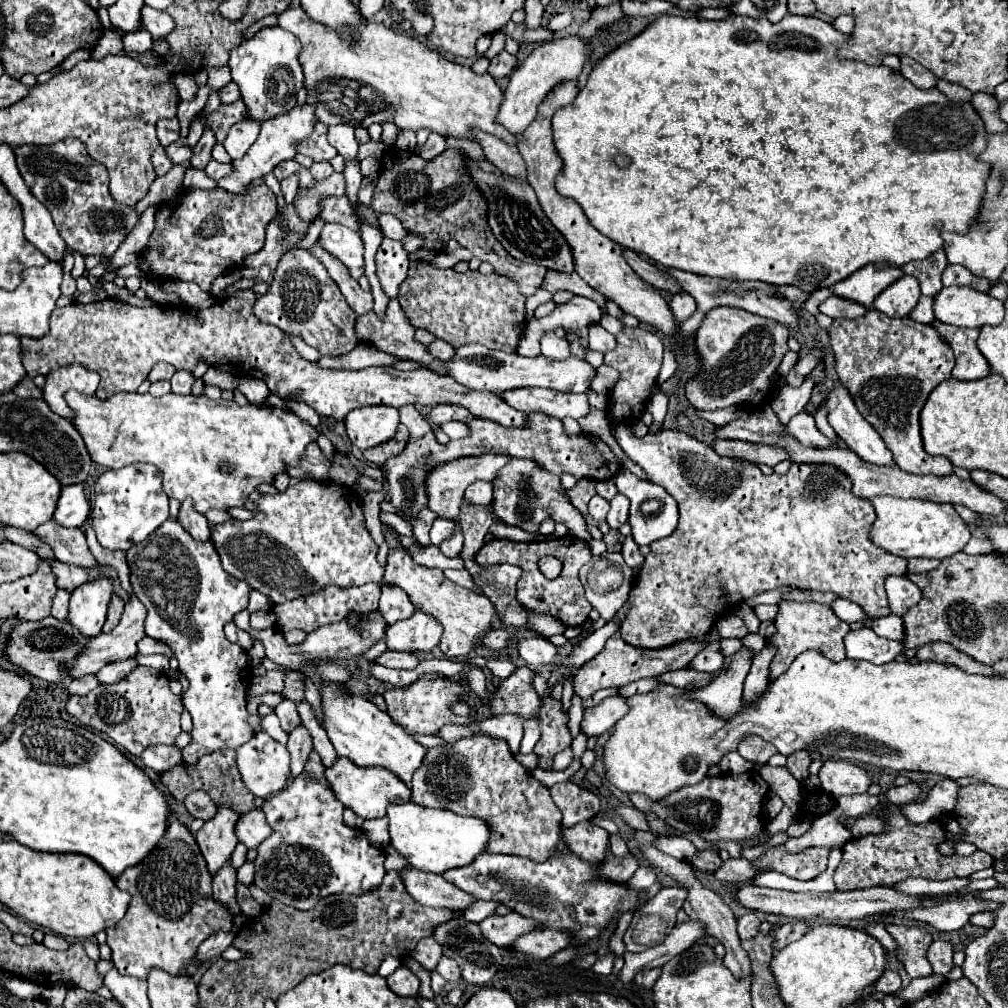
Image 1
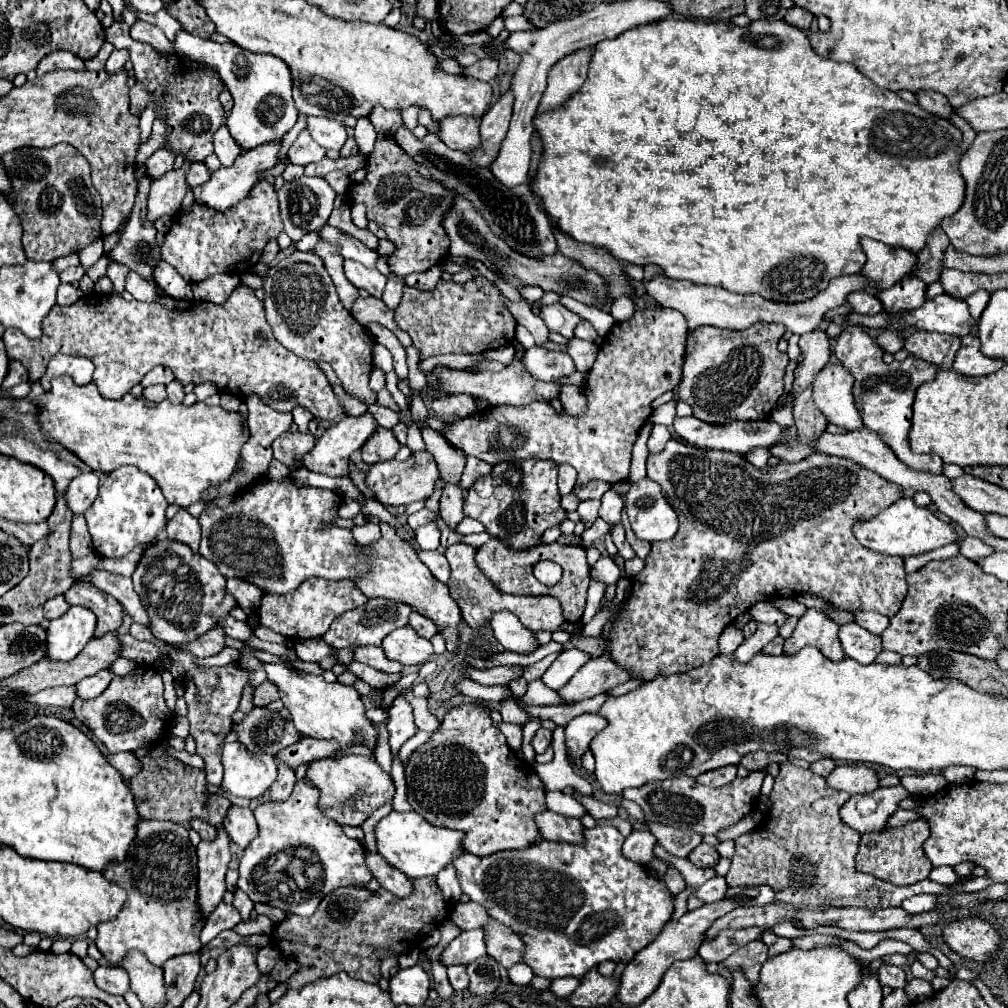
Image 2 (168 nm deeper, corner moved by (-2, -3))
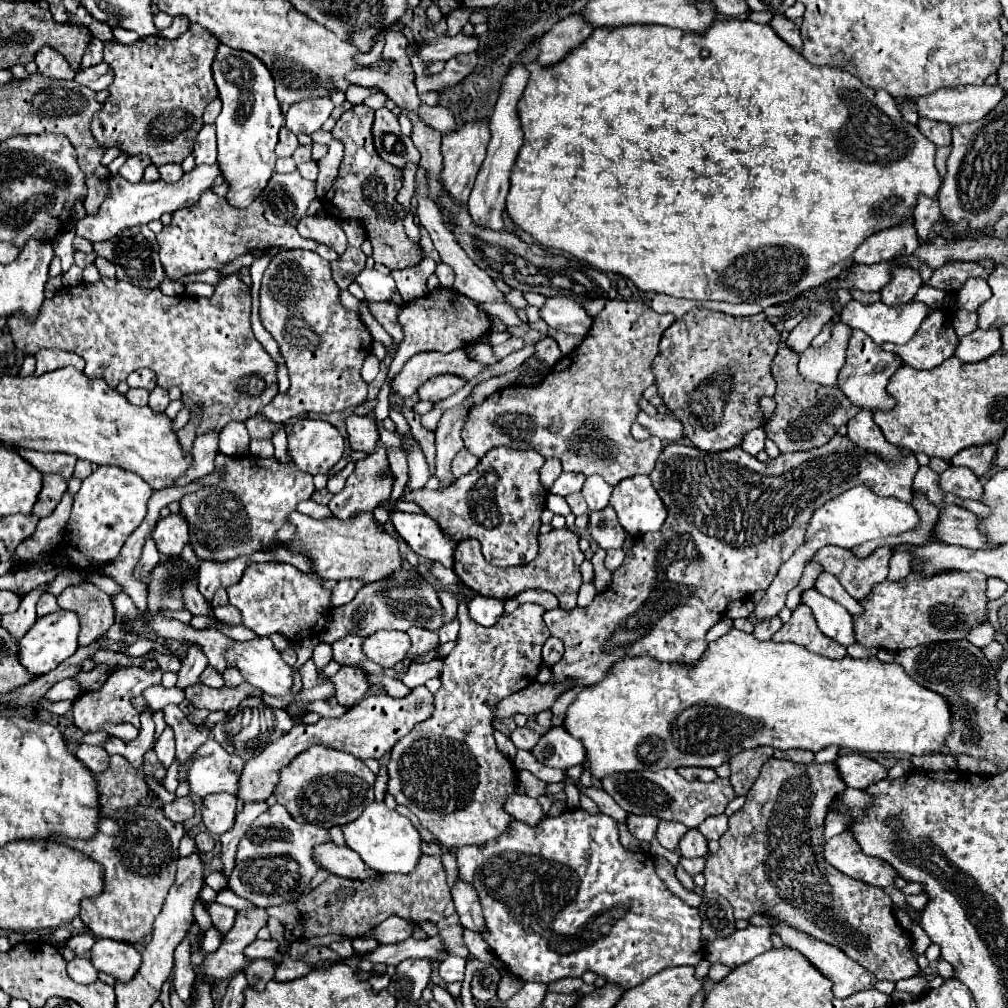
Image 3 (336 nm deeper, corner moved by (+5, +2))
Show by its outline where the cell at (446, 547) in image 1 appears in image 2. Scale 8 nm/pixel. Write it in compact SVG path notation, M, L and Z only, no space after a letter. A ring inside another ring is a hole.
M444 484L440 498L440 516L450 528L454 528L464 518L462 498L464 498L464 490L460 484Z

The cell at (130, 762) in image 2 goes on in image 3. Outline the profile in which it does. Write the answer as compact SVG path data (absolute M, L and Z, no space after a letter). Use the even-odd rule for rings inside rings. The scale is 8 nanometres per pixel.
M79 745L79 749L75 751L77 759L81 759L89 769L93 769L93 773L101 773L109 769L109 753L103 747L95 747L95 745Z

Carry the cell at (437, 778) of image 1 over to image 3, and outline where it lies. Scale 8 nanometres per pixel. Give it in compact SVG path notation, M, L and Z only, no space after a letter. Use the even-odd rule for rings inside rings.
M459 593L457 619L461 629L455 649L443 659L443 685L435 693L435 711L427 721L417 723L417 727L413 727L413 731L405 735L405 739L401 739L391 751L391 759L387 763L387 791L395 797L397 803L407 805L419 821L425 819L425 829L429 829L445 849L483 845L503 835L513 823L513 817L503 809L503 805L507 797L517 793L519 775L509 757L499 751L493 739L493 711L501 699L509 697L515 691L521 691L537 679L537 671L543 663L541 647L549 637L543 613L543 607L525 603L519 605L517 611L513 611L511 615L503 615L497 625L483 627L471 619L467 601Z

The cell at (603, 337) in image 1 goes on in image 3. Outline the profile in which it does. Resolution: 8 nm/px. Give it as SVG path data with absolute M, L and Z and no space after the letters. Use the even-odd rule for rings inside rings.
M559 295L547 299L547 303L541 307L541 317L549 327L571 335L585 335L593 321L575 299Z

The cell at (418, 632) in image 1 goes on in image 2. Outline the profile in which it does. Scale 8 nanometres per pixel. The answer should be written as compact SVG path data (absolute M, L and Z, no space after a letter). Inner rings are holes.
M404 626L400 630L390 632L382 642L384 654L388 660L396 660L404 666L424 664L432 656L432 644L426 638L420 638L414 628Z

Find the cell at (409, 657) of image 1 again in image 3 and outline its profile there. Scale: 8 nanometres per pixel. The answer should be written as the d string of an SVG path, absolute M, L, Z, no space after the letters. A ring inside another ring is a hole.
M347 635L345 639L339 639L333 647L333 659L339 665L359 665L361 661L367 661L367 655L363 653L363 637L359 635Z

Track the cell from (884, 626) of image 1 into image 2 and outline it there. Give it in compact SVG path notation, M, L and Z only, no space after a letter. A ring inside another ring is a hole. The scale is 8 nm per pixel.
M852 612L852 614L854 614L854 620L866 630L870 630L872 634L882 634L888 626L888 618L884 614L878 614L878 612Z

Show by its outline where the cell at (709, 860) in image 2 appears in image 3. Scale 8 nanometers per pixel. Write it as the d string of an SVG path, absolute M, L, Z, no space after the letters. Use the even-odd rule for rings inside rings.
M689 829L683 839L679 841L679 853L683 857L695 859L695 857L703 857L709 853L707 849L707 839L697 831L697 829Z

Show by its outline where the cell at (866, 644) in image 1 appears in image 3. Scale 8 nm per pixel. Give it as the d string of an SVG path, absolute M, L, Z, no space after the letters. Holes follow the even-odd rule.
M807 589L801 593L801 601L811 607L819 629L833 641L841 643L843 647L855 645L855 627L853 627L853 615L845 611L839 603L833 603L833 599L827 599L815 589Z

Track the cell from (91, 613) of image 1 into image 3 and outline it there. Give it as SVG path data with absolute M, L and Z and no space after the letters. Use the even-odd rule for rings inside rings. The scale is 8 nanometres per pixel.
M59 609L55 613L45 615L45 617L37 617L35 625L19 641L19 645L21 645L21 651L19 651L21 665L25 665L25 669L33 675L43 675L43 673L55 669L61 661L65 661L67 657L71 657L77 651L79 629L81 629L79 627L79 615L75 615L75 611Z

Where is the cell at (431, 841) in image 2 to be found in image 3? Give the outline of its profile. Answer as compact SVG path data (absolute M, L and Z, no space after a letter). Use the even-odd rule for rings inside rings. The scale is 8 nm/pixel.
M371 803L369 807L365 807L359 819L343 827L343 835L347 847L357 851L361 859L379 873L411 873L423 855L423 839L421 833L413 827L411 819L387 809L385 803Z

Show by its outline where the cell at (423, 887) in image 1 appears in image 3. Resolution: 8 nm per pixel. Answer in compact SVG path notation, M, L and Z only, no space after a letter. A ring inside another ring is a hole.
M323 843L315 851L317 863L321 863L323 869L329 869L333 875L349 877L349 879L377 879L377 871L365 865L365 861L349 847L339 847L335 843Z

